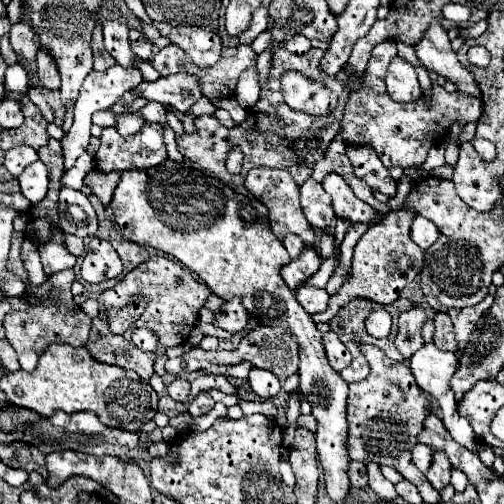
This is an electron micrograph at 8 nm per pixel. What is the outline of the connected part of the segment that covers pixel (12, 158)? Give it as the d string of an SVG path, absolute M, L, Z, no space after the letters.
M15 146L7 152L5 156L5 168L13 174L13 176L19 176L29 164L33 164L37 160L37 152L33 148L27 148L27 146Z

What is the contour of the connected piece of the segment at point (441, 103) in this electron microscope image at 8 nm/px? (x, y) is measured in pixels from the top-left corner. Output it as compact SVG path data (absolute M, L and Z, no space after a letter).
M391 40L381 42L373 48L367 70L363 74L363 84L359 90L351 92L347 100L341 138L345 142L371 144L387 168L391 166L419 168L425 162L427 152L447 136L453 120L457 124L469 124L479 120L481 100L471 96L461 96L459 92L447 92L439 84L433 84L429 104L425 100L425 94L415 102L407 102L407 104L395 102L385 92L385 80L383 80L385 68L393 56L397 56L397 46Z

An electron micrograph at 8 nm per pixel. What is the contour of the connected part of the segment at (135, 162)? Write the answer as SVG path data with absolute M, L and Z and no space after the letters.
M145 124L145 128L141 128L141 132L129 136L129 138L121 138L117 134L115 128L103 128L103 136L101 136L101 146L95 154L95 168L99 172L111 172L111 170L147 170L153 168L157 164L161 164L167 158L165 152L165 144L163 144L163 128L159 124Z

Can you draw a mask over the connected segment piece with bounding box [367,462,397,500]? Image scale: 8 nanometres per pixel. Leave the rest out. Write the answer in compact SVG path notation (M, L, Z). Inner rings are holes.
M373 462L367 464L367 474L369 474L369 486L375 490L375 494L381 498L381 500L395 500L397 498L397 492L395 492L395 486L383 478L381 474L381 468Z

